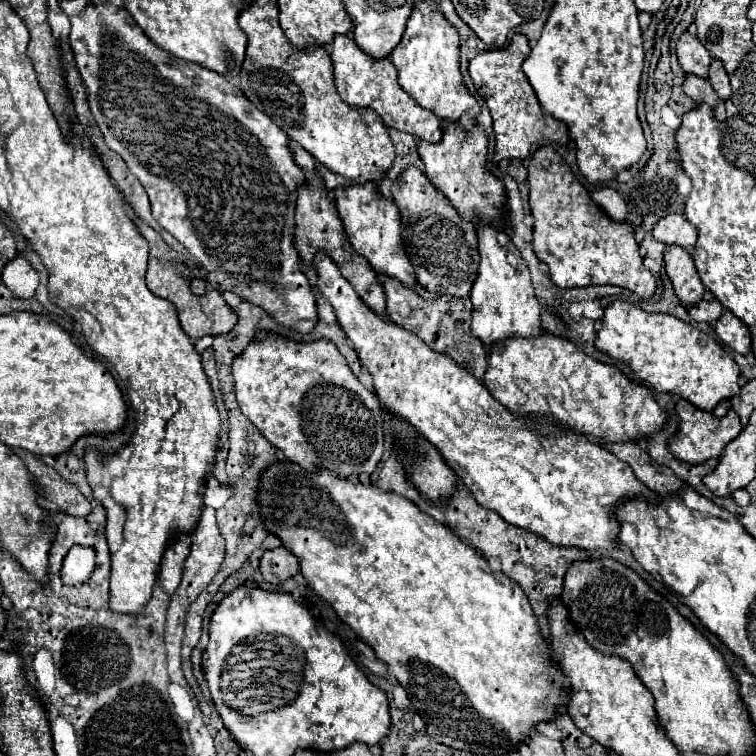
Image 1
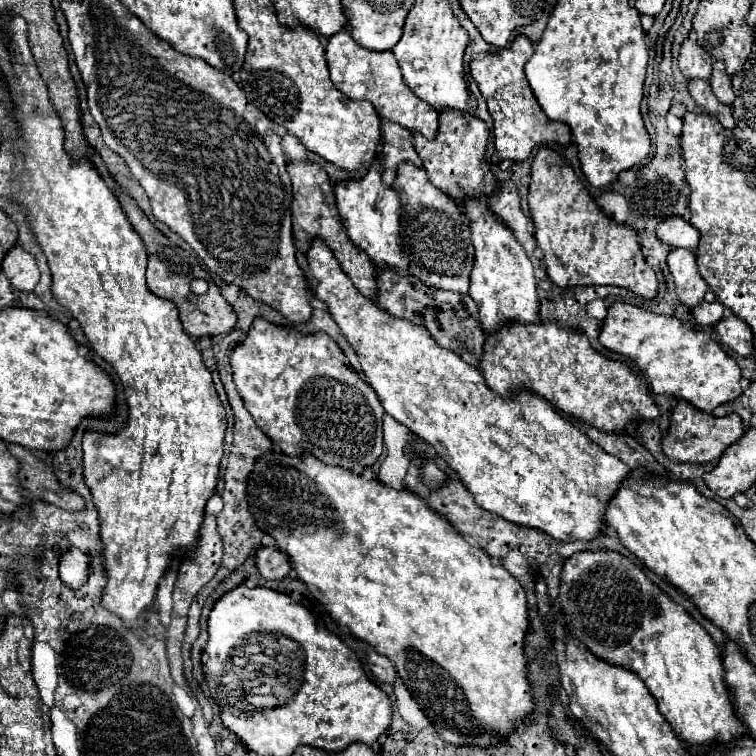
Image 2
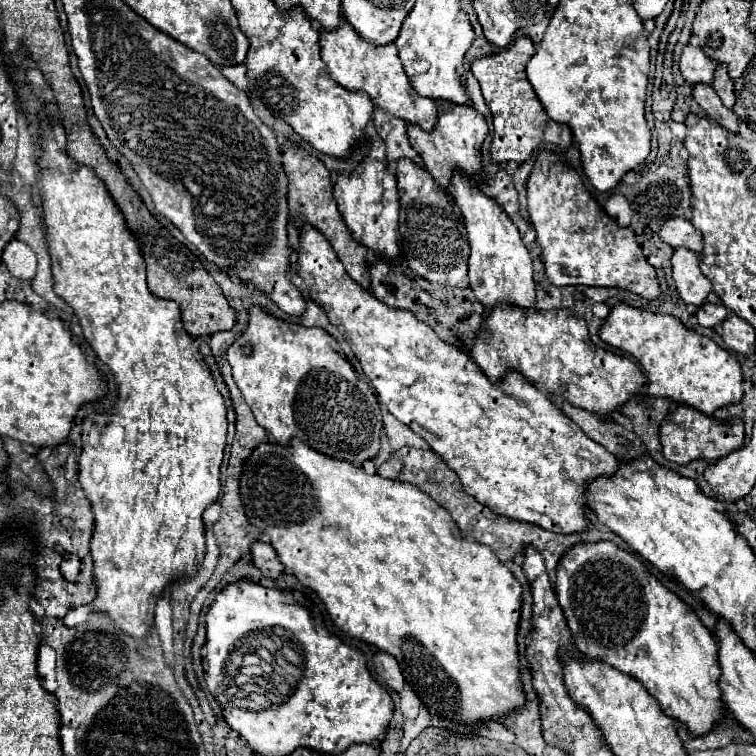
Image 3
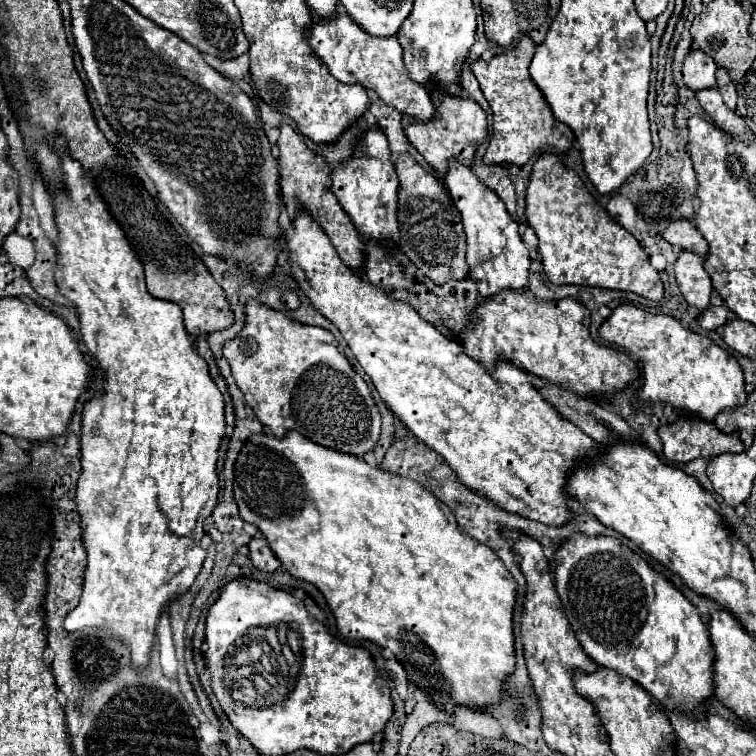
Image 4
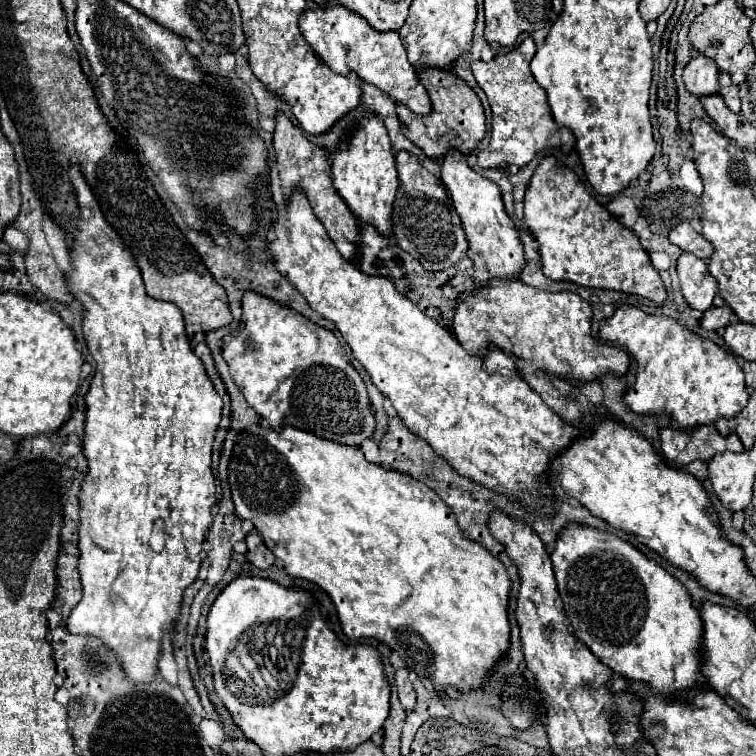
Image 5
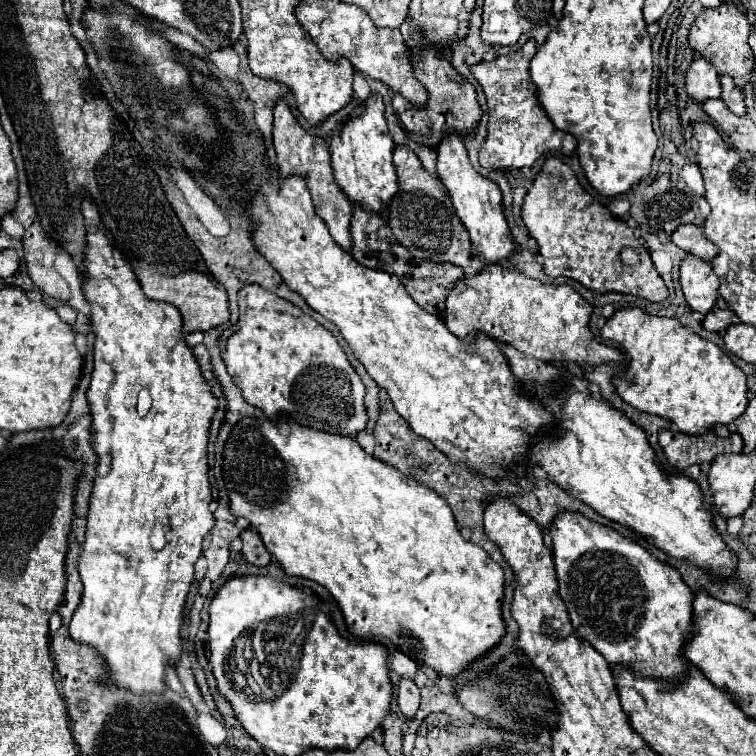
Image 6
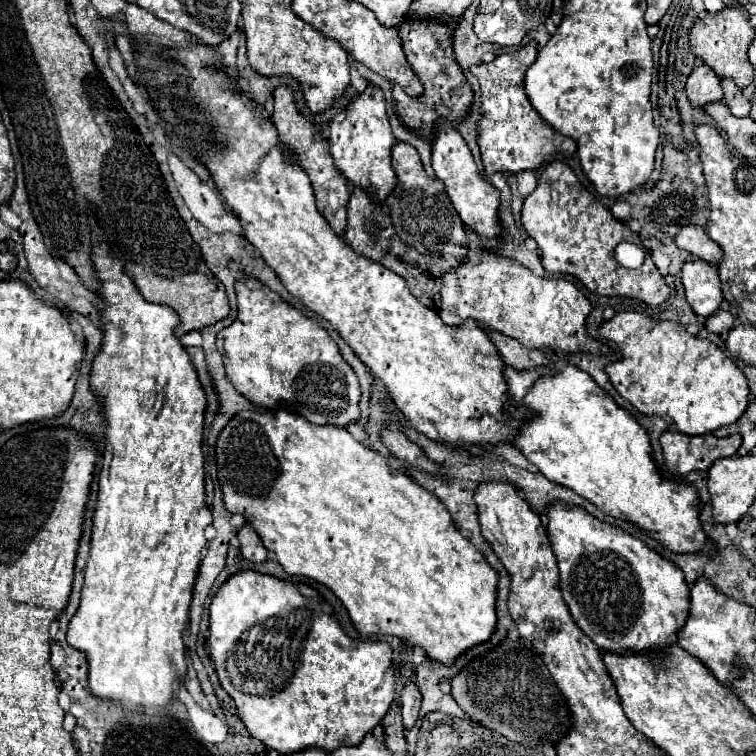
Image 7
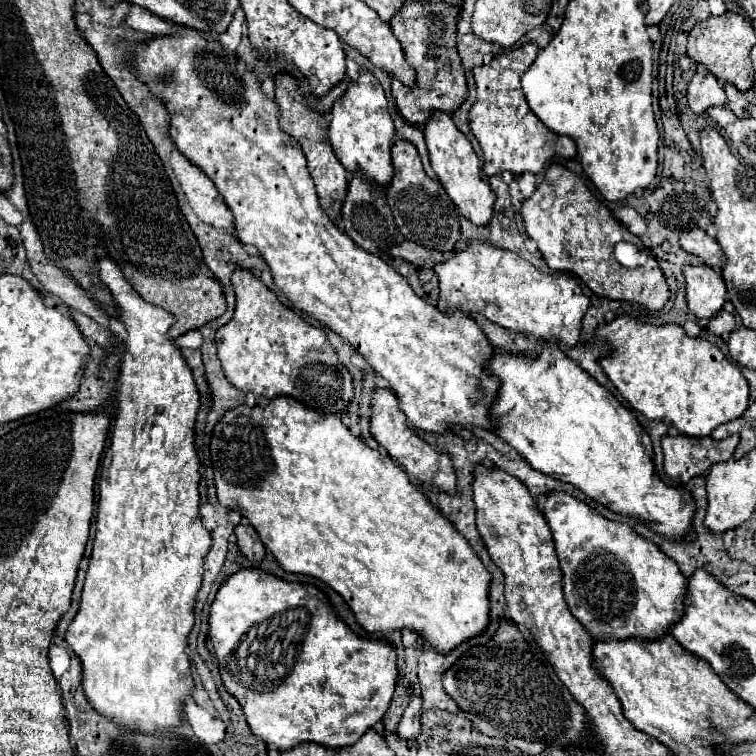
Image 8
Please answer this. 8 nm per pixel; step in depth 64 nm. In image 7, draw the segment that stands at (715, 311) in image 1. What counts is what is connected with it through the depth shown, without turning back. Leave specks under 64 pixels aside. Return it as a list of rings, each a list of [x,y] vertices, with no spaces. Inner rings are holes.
[[[716,310],[708,320],[706,320],[706,330],[714,334],[726,334],[734,326],[734,316],[724,310]]]

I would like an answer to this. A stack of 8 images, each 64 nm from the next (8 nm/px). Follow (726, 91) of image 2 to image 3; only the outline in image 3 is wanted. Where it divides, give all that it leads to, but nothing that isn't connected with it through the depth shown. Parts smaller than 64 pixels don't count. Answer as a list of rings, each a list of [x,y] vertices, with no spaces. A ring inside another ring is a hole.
[[[724,64],[716,66],[712,88],[716,90],[716,94],[720,96],[720,100],[724,102],[724,106],[728,106],[728,108],[734,106],[734,88],[732,88],[732,80],[730,80]]]

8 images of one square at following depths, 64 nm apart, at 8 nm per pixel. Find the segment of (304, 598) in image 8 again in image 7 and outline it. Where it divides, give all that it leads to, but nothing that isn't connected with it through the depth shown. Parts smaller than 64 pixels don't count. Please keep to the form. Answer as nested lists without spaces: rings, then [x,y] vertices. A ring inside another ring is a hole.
[[[238,572],[230,576],[220,590],[216,592],[212,604],[210,604],[210,636],[208,636],[208,648],[210,658],[214,662],[218,680],[222,688],[228,692],[228,696],[234,700],[236,710],[248,732],[262,740],[268,748],[276,750],[278,754],[294,754],[298,750],[306,748],[322,748],[322,750],[336,750],[340,746],[356,746],[362,742],[362,738],[374,730],[374,726],[380,724],[380,720],[386,716],[392,700],[394,700],[394,664],[392,664],[392,648],[388,642],[356,642],[344,634],[340,624],[328,616],[328,614],[316,614],[310,606],[310,602],[298,592],[294,584],[282,582],[274,576],[258,574],[258,572]]]

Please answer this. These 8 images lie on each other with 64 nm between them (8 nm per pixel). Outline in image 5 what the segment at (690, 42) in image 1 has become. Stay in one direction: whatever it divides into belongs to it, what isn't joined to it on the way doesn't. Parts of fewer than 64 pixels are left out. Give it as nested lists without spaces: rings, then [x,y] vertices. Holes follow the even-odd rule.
[[[704,54],[692,56],[684,68],[684,84],[690,94],[706,96],[718,92],[718,66]]]

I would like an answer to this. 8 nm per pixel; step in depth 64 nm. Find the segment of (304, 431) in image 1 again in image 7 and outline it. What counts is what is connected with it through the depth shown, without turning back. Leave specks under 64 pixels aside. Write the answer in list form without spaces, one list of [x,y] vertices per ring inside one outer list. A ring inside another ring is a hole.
[[[244,278],[236,282],[238,294],[238,318],[218,334],[218,350],[224,358],[226,374],[234,388],[252,404],[274,410],[282,404],[282,408],[304,416],[308,422],[324,426],[332,424],[338,428],[346,428],[348,424],[356,424],[360,420],[360,382],[354,370],[344,362],[340,348],[330,338],[330,334],[314,320],[304,316],[300,310],[284,302],[270,288],[260,284],[256,278]]]

